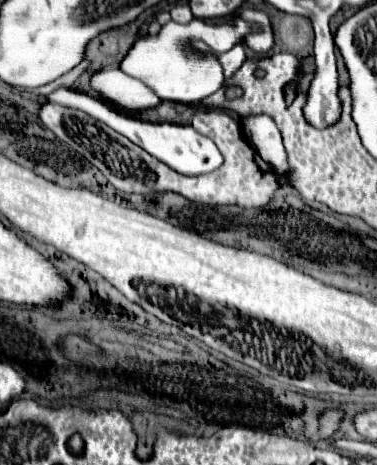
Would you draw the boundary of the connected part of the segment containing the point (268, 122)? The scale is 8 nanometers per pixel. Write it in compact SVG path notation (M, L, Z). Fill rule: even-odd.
M261 114L261 116L249 116L249 118L245 118L245 120L241 120L241 124L243 124L247 140L255 148L255 152L267 164L271 164L271 168L277 174L287 172L285 148L283 148L281 134L279 134L279 128L275 126L275 122L269 116Z

